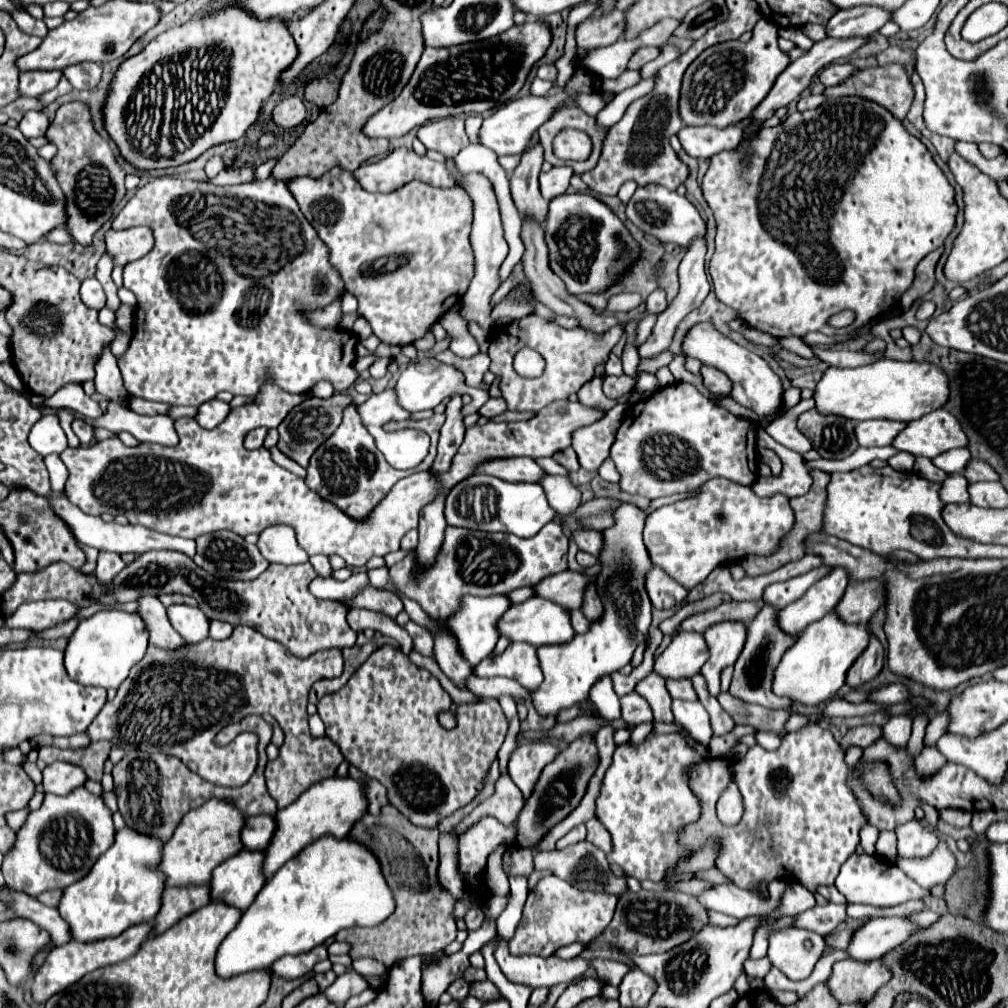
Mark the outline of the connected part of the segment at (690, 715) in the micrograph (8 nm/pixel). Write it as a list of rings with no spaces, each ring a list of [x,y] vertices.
[[[674,700],[672,704],[674,720],[682,724],[686,732],[690,732],[698,742],[708,746],[712,738],[712,728],[710,728],[710,718],[708,712],[700,702],[686,702],[686,700]]]

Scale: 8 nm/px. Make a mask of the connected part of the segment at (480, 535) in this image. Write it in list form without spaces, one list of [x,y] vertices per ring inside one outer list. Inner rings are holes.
[[[548,522],[536,536],[532,538],[518,538],[512,534],[488,534],[488,532],[474,532],[466,528],[446,528],[446,540],[438,552],[436,564],[420,574],[414,572],[414,554],[406,556],[402,562],[390,568],[390,578],[394,586],[406,594],[408,598],[416,600],[424,612],[432,618],[446,618],[454,616],[454,612],[460,610],[460,600],[468,594],[472,596],[492,596],[492,594],[506,594],[522,586],[534,586],[546,576],[564,572],[568,568],[568,538],[564,536],[560,524]]]

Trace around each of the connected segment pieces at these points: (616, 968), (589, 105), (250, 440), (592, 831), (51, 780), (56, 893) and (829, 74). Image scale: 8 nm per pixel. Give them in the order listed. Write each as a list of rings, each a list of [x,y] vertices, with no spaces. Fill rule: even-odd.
[[[592,960],[592,966],[596,968],[600,980],[616,988],[620,986],[622,976],[630,970],[630,966],[626,966],[624,962],[614,962],[614,960]]]
[[[580,94],[580,96],[576,96],[576,102],[590,116],[596,116],[604,108],[604,104],[606,104],[600,94]]]
[[[256,428],[256,430],[252,430],[248,436],[246,436],[246,440],[244,440],[244,446],[246,448],[260,448],[262,444],[264,444],[264,438],[266,438],[266,428]]]
[[[596,818],[588,820],[588,822],[586,822],[586,828],[588,828],[588,836],[586,836],[588,842],[596,844],[598,848],[604,848],[604,852],[610,852],[610,850],[612,850],[610,834],[608,834],[608,830],[600,824],[600,820],[596,820]]]
[[[52,762],[44,770],[44,792],[52,792],[58,796],[66,796],[66,792],[72,792],[74,788],[80,788],[86,784],[88,776],[80,766],[68,764],[68,762]]]
[[[48,890],[48,892],[42,892],[38,896],[38,900],[46,906],[58,906],[60,904],[60,896],[64,894],[64,890]]]
[[[846,62],[846,64],[832,64],[832,66],[824,68],[824,70],[818,74],[818,80],[820,80],[826,88],[828,88],[828,86],[836,86],[836,84],[840,84],[842,80],[846,80],[854,70],[856,70],[856,68],[854,68],[850,62]]]

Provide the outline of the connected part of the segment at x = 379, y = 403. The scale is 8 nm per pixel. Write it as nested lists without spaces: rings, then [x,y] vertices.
[[[384,390],[384,392],[380,392],[382,396],[386,394],[386,398],[368,398],[366,402],[362,402],[362,404],[358,404],[358,414],[360,414],[360,420],[362,420],[362,424],[370,430],[370,428],[382,428],[384,424],[388,424],[388,422],[392,422],[392,420],[404,420],[404,418],[408,418],[410,414],[404,410],[404,408],[400,408],[398,404],[396,404],[396,394],[394,394],[394,390]]]

